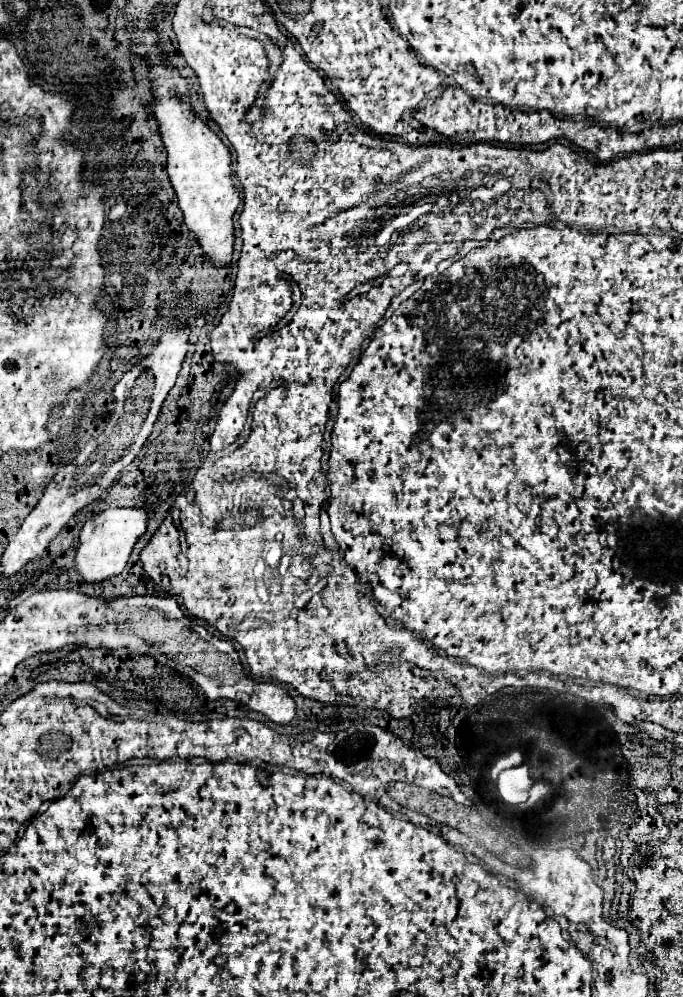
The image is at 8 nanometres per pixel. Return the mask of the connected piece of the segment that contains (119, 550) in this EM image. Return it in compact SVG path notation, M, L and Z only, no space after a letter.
M106 509L88 519L80 531L80 543L74 557L74 569L86 583L104 581L124 571L136 539L146 531L148 515L144 509Z

